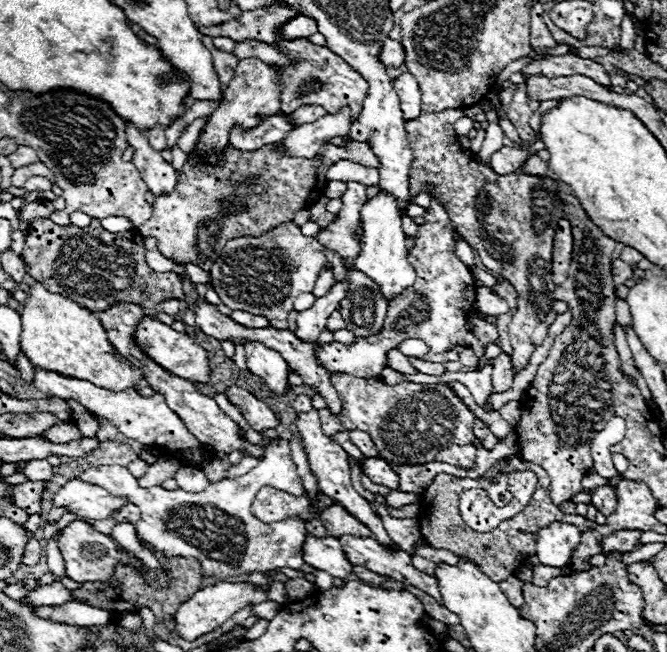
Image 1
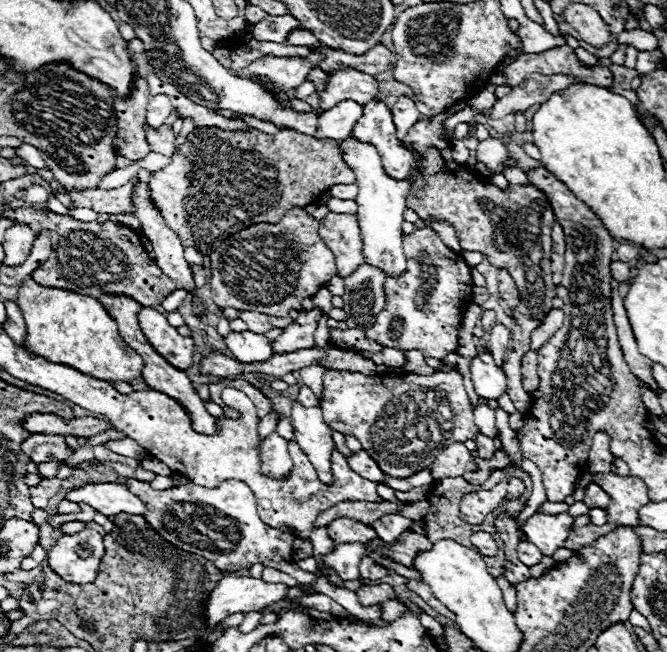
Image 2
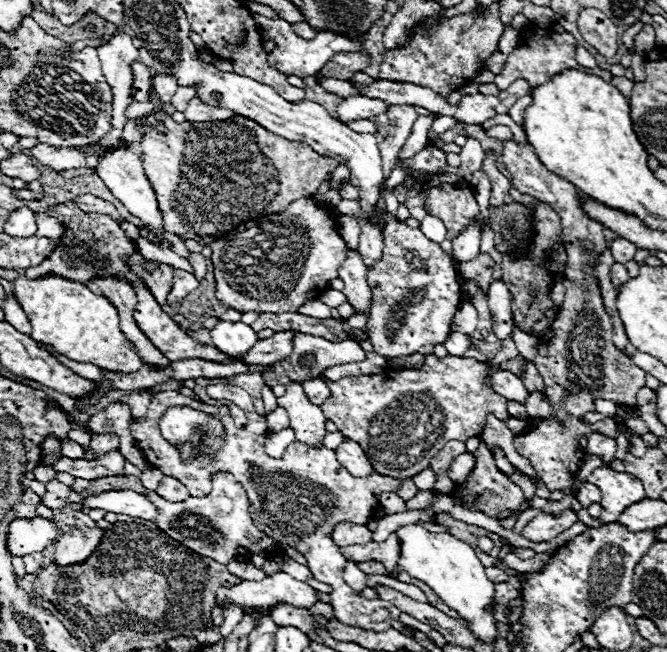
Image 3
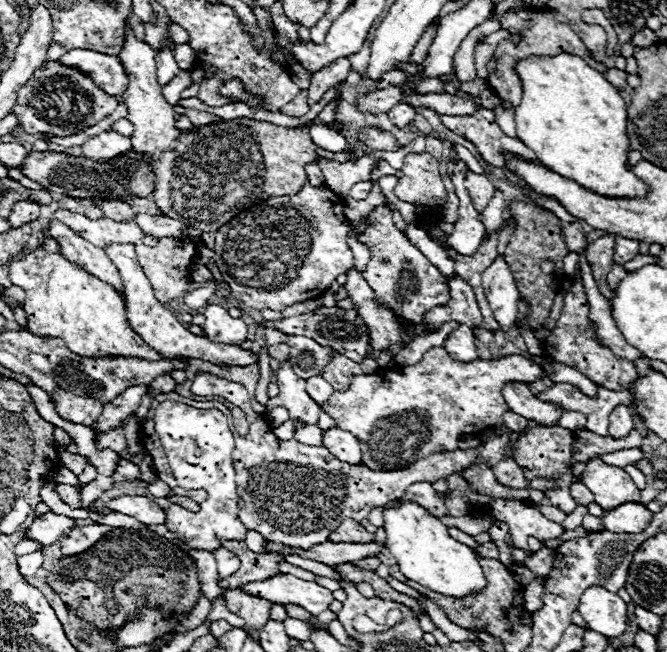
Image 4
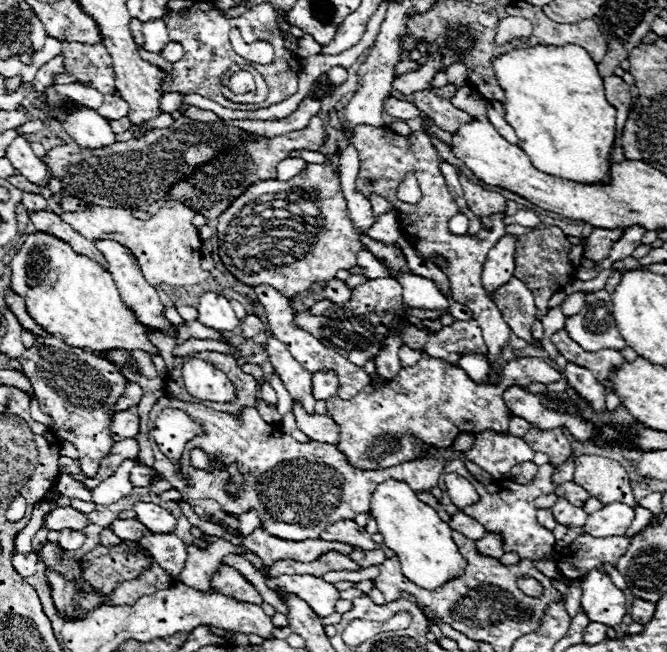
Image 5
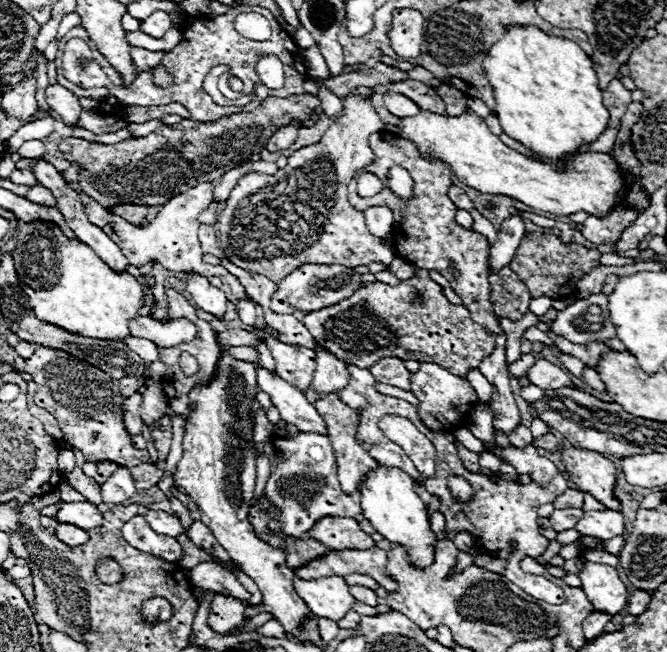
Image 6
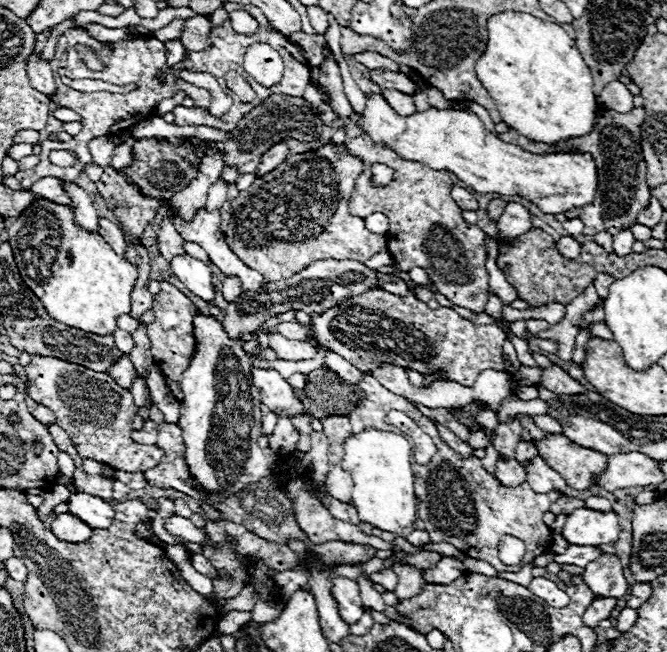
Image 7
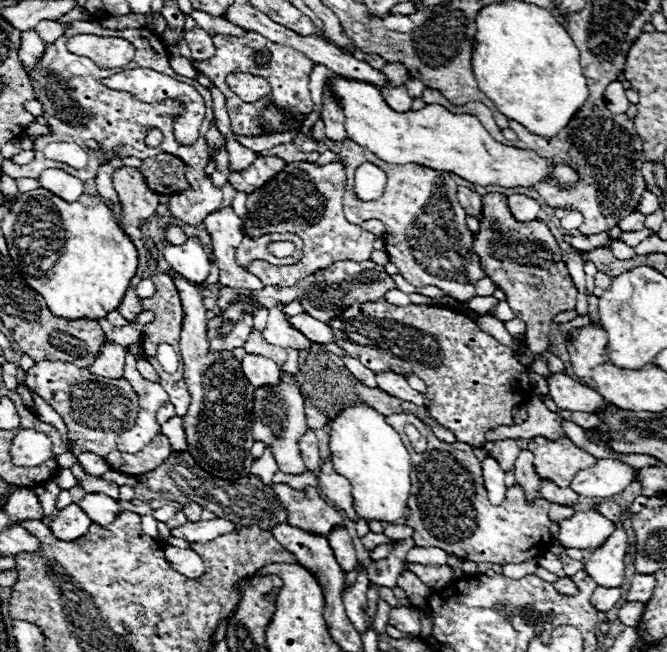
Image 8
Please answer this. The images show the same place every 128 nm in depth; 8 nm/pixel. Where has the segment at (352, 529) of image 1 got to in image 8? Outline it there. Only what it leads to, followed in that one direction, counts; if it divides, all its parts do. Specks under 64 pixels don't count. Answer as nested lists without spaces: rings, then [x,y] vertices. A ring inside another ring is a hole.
[[[274,484],[278,500],[286,506],[288,522],[312,534],[328,534],[334,524],[344,524],[342,516],[324,502],[312,486],[304,490],[292,490],[286,484]],[[406,564],[406,570],[412,570],[432,592],[446,588],[452,582],[452,570],[448,566],[422,566],[422,564]]]

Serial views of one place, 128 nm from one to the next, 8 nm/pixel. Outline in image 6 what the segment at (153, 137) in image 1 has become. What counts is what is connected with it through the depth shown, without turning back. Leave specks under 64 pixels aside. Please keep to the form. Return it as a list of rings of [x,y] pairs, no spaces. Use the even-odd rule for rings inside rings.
[[[156,10],[156,12],[152,12],[150,16],[144,18],[144,24],[142,24],[140,28],[142,28],[144,32],[148,32],[150,36],[154,36],[154,38],[162,38],[164,32],[166,32],[170,26],[172,26],[172,22],[168,20],[168,14]]]

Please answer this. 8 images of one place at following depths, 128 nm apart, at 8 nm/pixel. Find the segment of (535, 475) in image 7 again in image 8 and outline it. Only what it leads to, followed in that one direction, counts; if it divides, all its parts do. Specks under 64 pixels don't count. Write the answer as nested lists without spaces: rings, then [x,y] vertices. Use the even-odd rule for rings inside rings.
[[[546,480],[540,482],[540,494],[544,500],[548,500],[552,504],[562,504],[562,506],[572,506],[572,508],[576,508],[576,504],[578,504],[578,494],[574,494],[568,488],[558,488]]]

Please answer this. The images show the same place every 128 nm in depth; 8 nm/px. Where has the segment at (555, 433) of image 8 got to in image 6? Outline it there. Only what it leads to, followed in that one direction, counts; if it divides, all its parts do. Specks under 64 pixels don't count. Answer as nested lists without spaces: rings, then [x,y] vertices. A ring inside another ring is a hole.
[[[466,428],[456,430],[456,432],[454,432],[454,438],[456,438],[464,448],[468,448],[468,450],[472,450],[472,452],[476,452],[476,454],[480,454],[480,452],[484,450],[482,442],[480,442],[470,430],[466,430]]]

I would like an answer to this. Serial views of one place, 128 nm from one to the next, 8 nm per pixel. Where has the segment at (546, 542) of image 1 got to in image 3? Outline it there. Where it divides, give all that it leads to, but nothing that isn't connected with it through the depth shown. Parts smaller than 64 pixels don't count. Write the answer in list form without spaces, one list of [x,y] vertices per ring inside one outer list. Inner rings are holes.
[[[566,510],[566,514],[552,518],[544,512],[536,514],[520,532],[520,536],[532,540],[532,542],[550,542],[552,538],[556,538],[560,532],[568,530],[574,522],[578,522],[576,514],[572,510]]]

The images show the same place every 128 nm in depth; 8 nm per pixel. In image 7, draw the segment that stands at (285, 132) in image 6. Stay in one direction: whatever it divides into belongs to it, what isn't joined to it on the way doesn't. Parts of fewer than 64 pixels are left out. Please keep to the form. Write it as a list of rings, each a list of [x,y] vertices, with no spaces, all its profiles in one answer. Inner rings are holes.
[[[284,142],[274,144],[274,146],[262,156],[262,160],[260,160],[258,168],[256,168],[256,174],[258,174],[258,176],[268,174],[268,172],[274,170],[278,164],[282,164],[282,162],[286,160],[286,156],[288,156],[288,146],[286,146]]]

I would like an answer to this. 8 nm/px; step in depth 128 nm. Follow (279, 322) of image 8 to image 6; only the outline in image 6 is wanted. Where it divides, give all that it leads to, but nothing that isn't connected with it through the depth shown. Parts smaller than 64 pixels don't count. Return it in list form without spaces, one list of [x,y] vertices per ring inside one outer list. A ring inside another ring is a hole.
[[[268,338],[266,346],[270,348],[276,360],[276,374],[280,378],[286,378],[286,382],[298,386],[298,390],[304,392],[314,378],[316,354],[306,346],[284,344],[276,338]]]

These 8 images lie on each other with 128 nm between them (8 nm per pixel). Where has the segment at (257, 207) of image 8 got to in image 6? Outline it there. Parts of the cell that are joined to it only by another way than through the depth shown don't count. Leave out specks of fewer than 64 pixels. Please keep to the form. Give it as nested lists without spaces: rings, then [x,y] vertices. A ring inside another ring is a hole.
[[[350,96],[344,100],[344,114],[326,130],[326,134],[322,136],[322,140],[318,144],[300,148],[294,154],[290,154],[288,164],[272,176],[258,174],[258,172],[246,174],[238,182],[238,186],[232,190],[230,198],[224,204],[224,210],[218,216],[218,222],[216,222],[220,246],[222,246],[222,250],[226,250],[226,256],[230,258],[230,262],[234,262],[236,266],[242,266],[244,270],[250,270],[254,274],[262,274],[276,284],[282,282],[282,278],[286,278],[286,274],[290,274],[290,270],[296,270],[298,266],[302,266],[306,262],[342,264],[342,266],[350,266],[350,268],[370,264],[370,262],[380,262],[384,266],[390,266],[390,262],[394,260],[390,246],[382,238],[376,238],[374,234],[368,232],[364,214],[350,206],[348,190],[346,190],[348,182],[354,178],[354,174],[374,162],[374,154],[368,146],[368,136],[372,132],[384,130],[384,126],[386,124],[378,118],[378,114],[374,112],[374,108],[370,104]],[[280,182],[286,184],[286,188],[278,196],[278,200],[288,200],[288,202],[284,202],[280,208],[274,208],[274,210],[268,204],[260,204],[260,208],[252,212],[256,216],[252,216],[252,220],[250,220],[250,216],[244,214],[248,196],[264,190],[266,186],[276,186]]]

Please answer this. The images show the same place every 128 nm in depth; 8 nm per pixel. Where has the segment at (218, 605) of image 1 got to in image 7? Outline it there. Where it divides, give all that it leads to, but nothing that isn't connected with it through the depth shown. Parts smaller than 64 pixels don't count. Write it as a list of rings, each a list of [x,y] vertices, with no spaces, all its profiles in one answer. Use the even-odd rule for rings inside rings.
[[[336,578],[332,594],[338,602],[340,614],[346,624],[356,624],[362,616],[362,598],[360,598],[360,588],[358,582],[348,580],[348,578]]]

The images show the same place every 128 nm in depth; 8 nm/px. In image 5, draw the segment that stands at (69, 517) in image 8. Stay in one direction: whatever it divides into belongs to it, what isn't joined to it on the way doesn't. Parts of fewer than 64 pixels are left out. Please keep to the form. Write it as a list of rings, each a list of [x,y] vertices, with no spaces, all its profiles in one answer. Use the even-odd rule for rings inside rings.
[[[60,530],[58,532],[58,544],[64,550],[78,550],[84,544],[86,536],[80,530]]]

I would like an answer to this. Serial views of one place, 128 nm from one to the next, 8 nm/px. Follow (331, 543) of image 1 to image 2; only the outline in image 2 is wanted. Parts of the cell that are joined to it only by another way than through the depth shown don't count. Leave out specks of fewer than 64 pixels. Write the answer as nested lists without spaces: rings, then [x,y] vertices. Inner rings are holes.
[[[362,542],[338,544],[334,554],[326,556],[326,564],[334,566],[334,570],[338,570],[338,576],[342,580],[354,580],[354,578],[360,578],[358,564],[362,556],[366,556],[366,544]]]

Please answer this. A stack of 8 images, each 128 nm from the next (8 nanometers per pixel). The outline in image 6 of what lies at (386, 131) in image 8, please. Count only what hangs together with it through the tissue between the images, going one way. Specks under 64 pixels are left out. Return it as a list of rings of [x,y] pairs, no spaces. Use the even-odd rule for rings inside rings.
[[[422,110],[416,116],[400,118],[396,132],[400,138],[414,142],[420,154],[432,154],[436,160],[448,164],[466,186],[484,194],[510,196],[550,214],[566,216],[580,210],[588,214],[606,214],[606,210],[624,198],[626,180],[618,174],[618,168],[608,154],[576,154],[566,162],[566,168],[560,170],[558,162],[532,160],[508,148],[496,134],[490,132],[484,118],[470,110],[460,116],[442,116]]]

